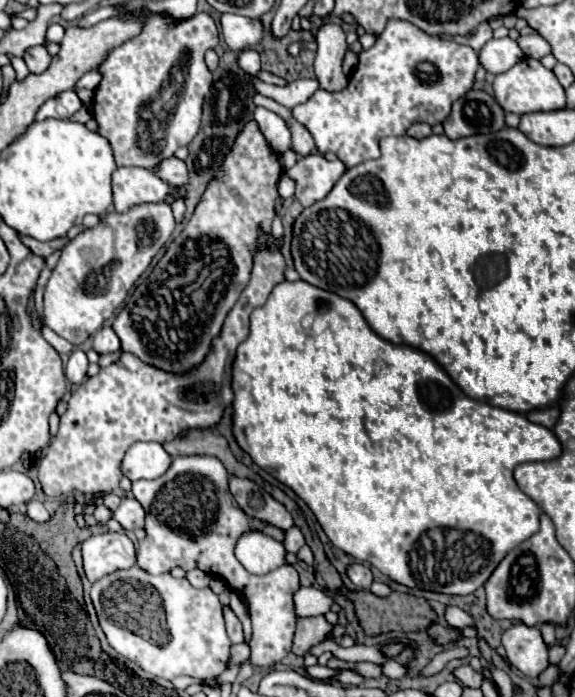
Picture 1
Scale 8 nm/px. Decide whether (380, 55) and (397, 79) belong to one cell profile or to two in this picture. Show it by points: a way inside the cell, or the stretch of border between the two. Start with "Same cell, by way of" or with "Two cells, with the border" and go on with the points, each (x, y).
Same cell, by way of (397, 70)

